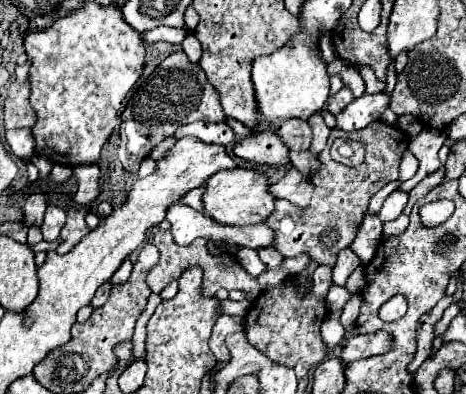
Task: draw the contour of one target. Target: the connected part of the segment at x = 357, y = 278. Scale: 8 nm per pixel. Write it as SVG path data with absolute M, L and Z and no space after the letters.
M357 267L353 273L351 273L351 277L349 277L349 281L347 281L347 285L345 285L351 293L359 293L363 287L365 287L365 277L363 277L363 267Z

